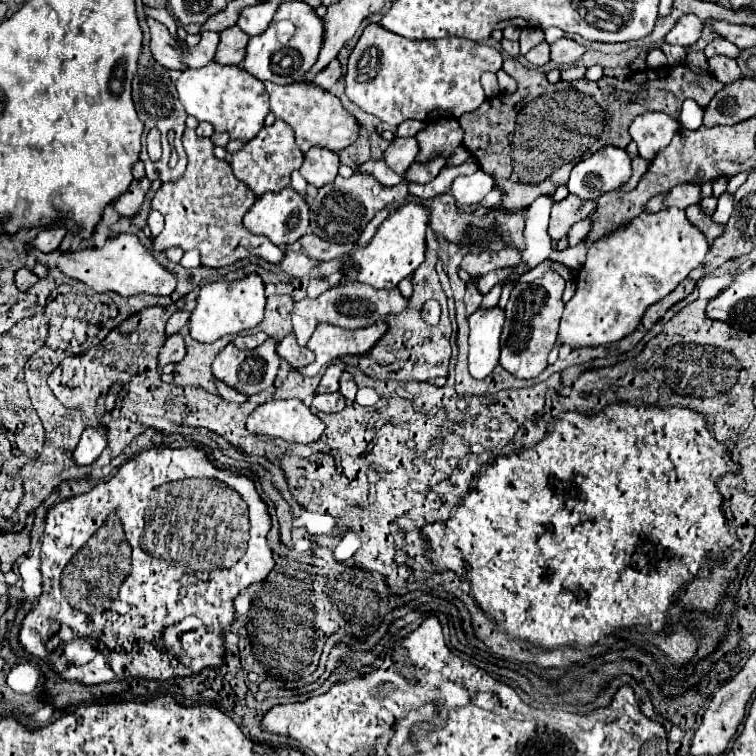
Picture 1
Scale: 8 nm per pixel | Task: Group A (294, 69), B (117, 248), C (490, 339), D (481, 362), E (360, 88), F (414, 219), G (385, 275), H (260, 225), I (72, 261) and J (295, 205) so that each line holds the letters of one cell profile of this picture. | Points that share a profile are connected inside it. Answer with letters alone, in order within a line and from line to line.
A
B I
C D
E
F G
H J

